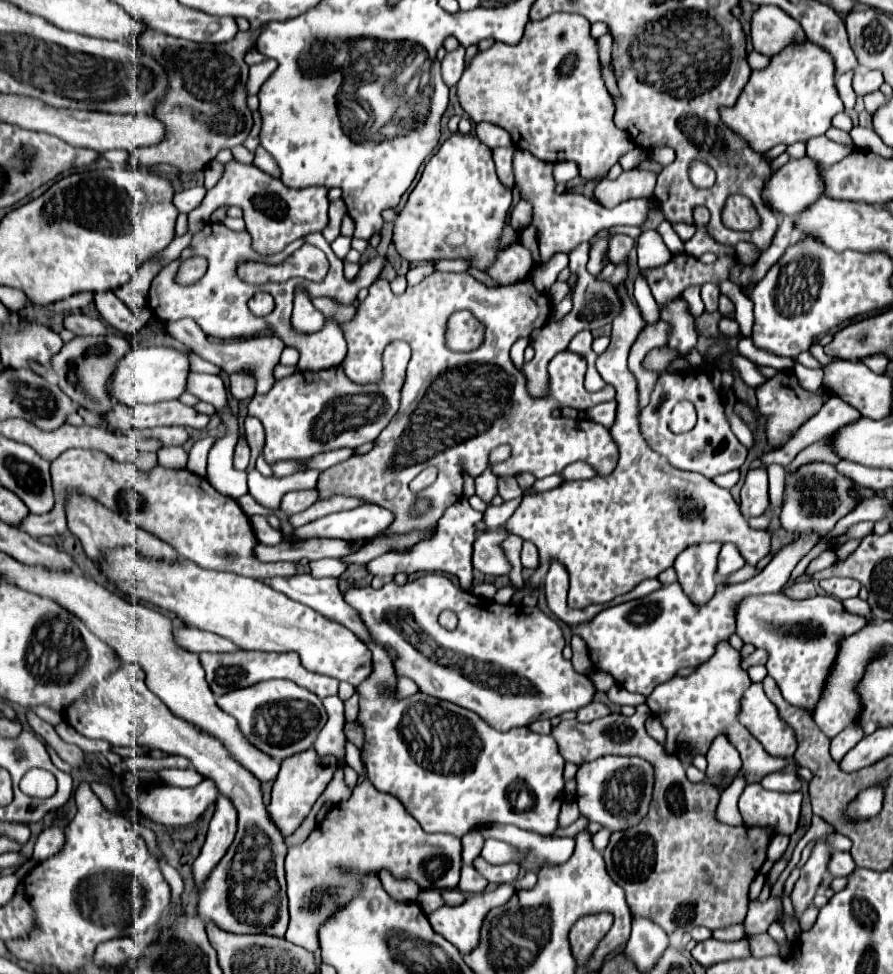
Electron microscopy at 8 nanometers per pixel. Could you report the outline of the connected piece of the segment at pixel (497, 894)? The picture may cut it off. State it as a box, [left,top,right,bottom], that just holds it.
[427,884,515,956]

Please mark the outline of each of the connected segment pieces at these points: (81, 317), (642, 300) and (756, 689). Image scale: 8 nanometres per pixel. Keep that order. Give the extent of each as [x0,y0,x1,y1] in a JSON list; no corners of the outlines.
[[65,314,113,336],[633,276,659,322],[739,684,797,758]]

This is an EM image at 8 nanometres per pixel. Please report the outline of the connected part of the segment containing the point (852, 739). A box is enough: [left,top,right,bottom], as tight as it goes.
[831,720,863,760]

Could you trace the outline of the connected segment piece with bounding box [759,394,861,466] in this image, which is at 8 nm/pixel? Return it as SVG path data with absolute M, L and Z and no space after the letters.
M831 394L827 398L827 402L823 404L823 408L799 428L799 432L785 444L785 448L761 454L759 460L763 462L763 466L769 466L773 462L789 466L789 462L795 460L795 454L799 454L799 450L803 450L809 444L821 440L823 436L839 430L841 426L857 420L859 416L861 414L851 404L847 404L841 398L837 398L835 394Z

